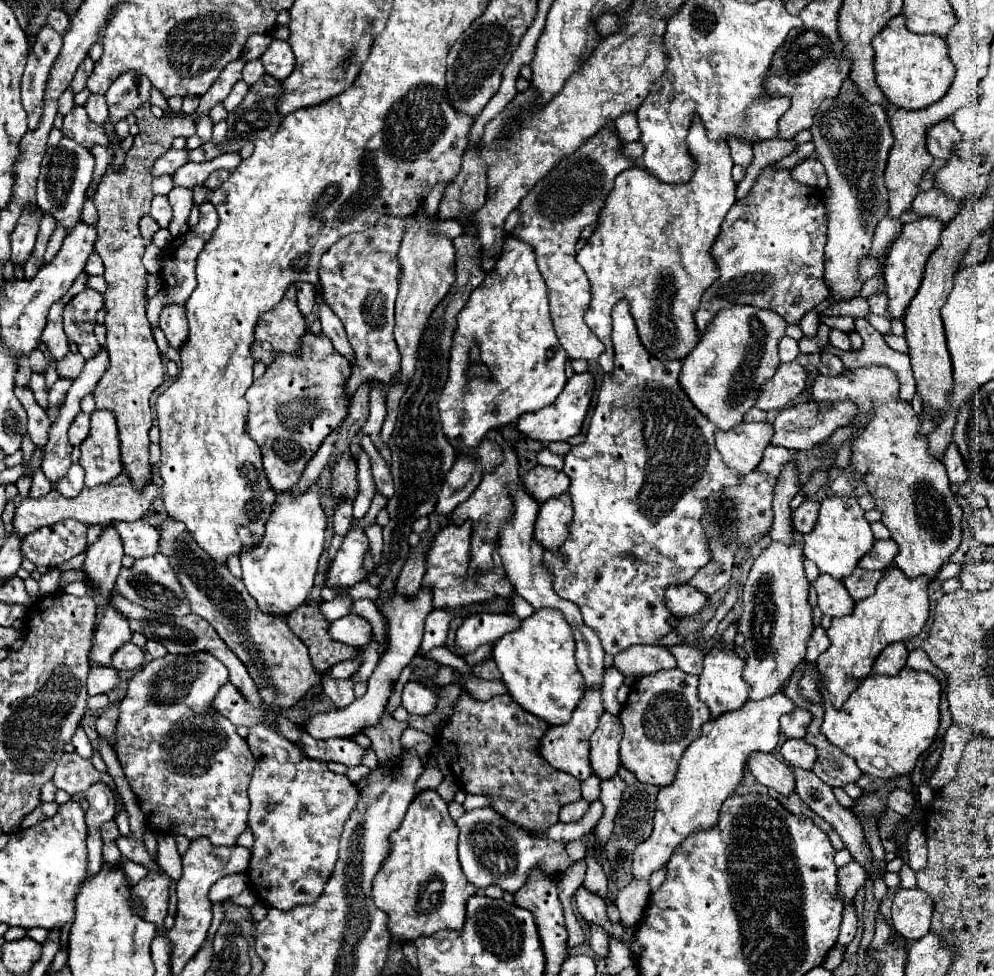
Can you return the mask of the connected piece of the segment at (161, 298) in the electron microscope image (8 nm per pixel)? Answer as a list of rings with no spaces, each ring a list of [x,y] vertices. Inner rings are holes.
[[[161,287],[159,293],[157,293],[155,297],[151,297],[149,303],[147,303],[147,317],[149,317],[151,327],[157,327],[159,313],[161,313],[161,309],[163,309],[163,305],[165,305],[165,297],[167,297],[167,289]]]

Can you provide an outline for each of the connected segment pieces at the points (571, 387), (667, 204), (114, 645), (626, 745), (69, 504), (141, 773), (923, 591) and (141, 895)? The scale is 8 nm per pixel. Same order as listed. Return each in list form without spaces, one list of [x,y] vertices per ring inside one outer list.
[[[575,373],[567,381],[563,393],[551,405],[537,412],[525,413],[523,417],[519,417],[519,421],[515,425],[525,437],[541,441],[541,443],[567,441],[569,437],[573,437],[573,435],[577,435],[581,431],[581,425],[583,425],[591,395],[593,395],[593,377],[591,377],[591,373]]]
[[[699,115],[691,123],[687,147],[697,169],[685,183],[663,183],[639,165],[617,175],[595,221],[593,235],[575,257],[593,287],[585,323],[605,345],[605,353],[599,357],[605,373],[613,371],[609,329],[611,309],[619,299],[631,303],[639,339],[651,355],[659,359],[683,359],[699,341],[693,311],[703,291],[719,277],[709,249],[735,203],[735,183],[731,179],[733,159],[727,141],[711,141]]]
[[[109,605],[95,627],[95,639],[89,659],[97,665],[111,665],[111,655],[119,649],[119,645],[123,645],[129,639],[131,629],[125,617],[113,605]]]
[[[669,669],[639,679],[631,685],[629,699],[619,715],[623,723],[621,765],[633,771],[641,783],[671,785],[683,751],[699,737],[701,725],[709,717],[707,703],[697,697],[697,675]]]
[[[121,473],[119,477],[115,477],[113,481],[109,481],[107,485],[99,485],[95,489],[83,489],[77,497],[73,499],[65,499],[59,491],[51,491],[41,499],[33,499],[27,497],[23,499],[13,515],[13,527],[19,535],[29,535],[39,527],[45,525],[53,525],[57,521],[63,519],[75,519],[75,521],[83,521],[85,525],[109,525],[111,521],[137,521],[143,519],[149,511],[149,507],[153,505],[153,501],[159,497],[161,489],[155,481],[149,481],[147,487],[143,489],[135,489],[131,477],[127,473]]]
[[[207,651],[189,655],[167,653],[165,657],[143,665],[129,681],[127,695],[119,703],[117,755],[131,791],[139,799],[145,825],[153,833],[185,835],[191,841],[205,835],[213,845],[235,845],[237,837],[247,829],[247,787],[255,759],[247,741],[239,737],[237,731],[235,735],[225,735],[223,717],[211,711],[213,697],[225,683],[229,683],[227,667],[221,661],[215,661]]]
[[[889,567],[883,571],[883,579],[879,581],[877,589],[873,595],[861,599],[855,603],[855,609],[851,615],[847,617],[839,617],[839,619],[833,619],[831,621],[831,627],[827,631],[829,635],[829,649],[825,653],[819,655],[817,659],[817,667],[821,671],[821,675],[825,677],[825,683],[827,683],[827,691],[831,695],[831,701],[833,701],[833,707],[839,709],[843,705],[843,701],[849,697],[849,693],[857,687],[855,681],[857,679],[863,679],[871,673],[871,665],[875,661],[875,657],[883,651],[883,647],[887,647],[889,643],[895,643],[895,641],[905,641],[909,637],[915,637],[919,635],[919,631],[923,629],[927,617],[929,617],[929,595],[927,595],[927,585],[929,585],[929,577],[923,575],[923,577],[905,577],[901,569],[897,567]]]
[[[153,871],[133,887],[133,899],[139,899],[137,903],[145,907],[145,911],[141,915],[147,921],[157,923],[159,933],[163,927],[163,919],[167,915],[171,883],[173,883],[173,879],[165,871]]]

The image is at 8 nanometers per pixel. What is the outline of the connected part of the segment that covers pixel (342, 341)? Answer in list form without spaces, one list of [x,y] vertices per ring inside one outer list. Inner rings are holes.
[[[319,301],[319,321],[321,321],[321,327],[323,327],[323,333],[331,339],[333,347],[347,359],[353,357],[353,351],[349,347],[349,341],[347,341],[347,335],[345,335],[345,329],[343,329],[343,323],[339,321],[339,317],[331,311],[331,307],[327,307],[325,301]]]

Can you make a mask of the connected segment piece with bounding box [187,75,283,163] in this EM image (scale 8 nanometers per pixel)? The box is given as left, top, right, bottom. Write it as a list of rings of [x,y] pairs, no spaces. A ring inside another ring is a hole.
[[[265,75],[263,79],[259,79],[255,85],[249,87],[249,93],[245,95],[243,103],[229,113],[227,117],[227,125],[229,125],[229,135],[227,135],[227,141],[223,144],[223,147],[219,147],[215,143],[205,143],[197,149],[191,149],[187,151],[189,155],[189,161],[207,161],[207,159],[213,159],[221,153],[230,153],[240,151],[245,144],[245,141],[255,141],[255,139],[265,139],[269,137],[271,133],[275,133],[275,129],[279,129],[281,125],[281,113],[279,113],[279,99],[283,97],[283,83],[277,81],[275,77],[271,75]]]

